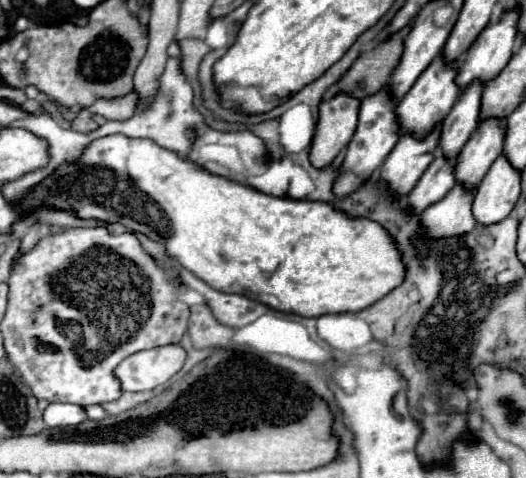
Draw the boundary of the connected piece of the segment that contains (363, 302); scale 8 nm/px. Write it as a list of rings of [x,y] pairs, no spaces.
[[[109,135],[93,141],[77,167],[57,169],[29,193],[19,209],[29,211],[39,203],[49,203],[57,209],[77,209],[85,219],[97,217],[105,223],[121,223],[129,231],[165,243],[171,257],[177,257],[185,269],[217,287],[217,291],[241,291],[241,295],[249,295],[249,299],[257,299],[275,311],[301,317],[363,311],[399,287],[407,275],[397,241],[379,223],[365,217],[349,217],[331,203],[273,197],[225,177],[209,175],[149,139]]]

